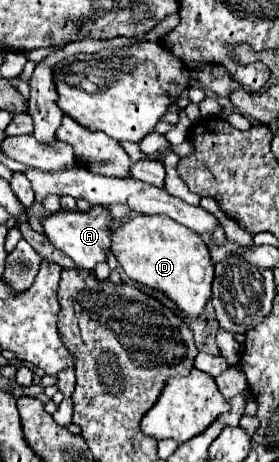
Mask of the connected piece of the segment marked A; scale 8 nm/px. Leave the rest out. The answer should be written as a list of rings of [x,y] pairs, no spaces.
[[[94,205],[88,211],[64,211],[64,213],[52,213],[48,219],[44,219],[44,233],[46,237],[64,251],[80,269],[96,269],[98,263],[108,261],[108,253],[112,249],[112,215],[108,207]]]

